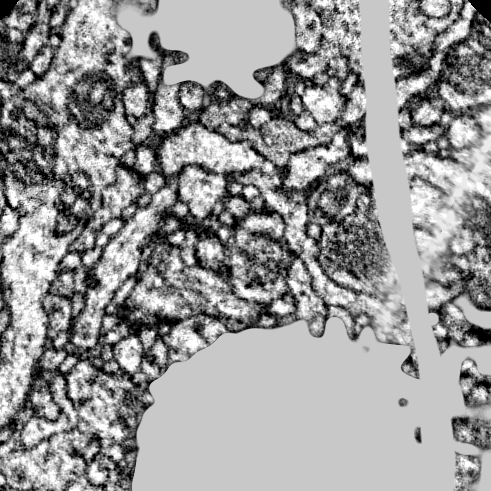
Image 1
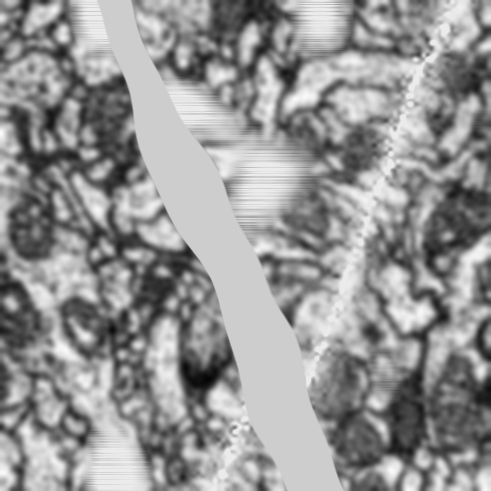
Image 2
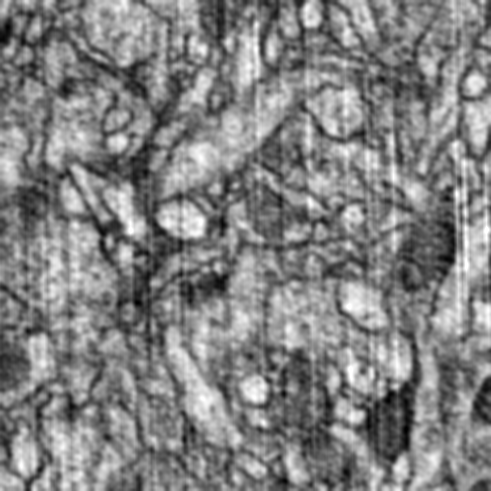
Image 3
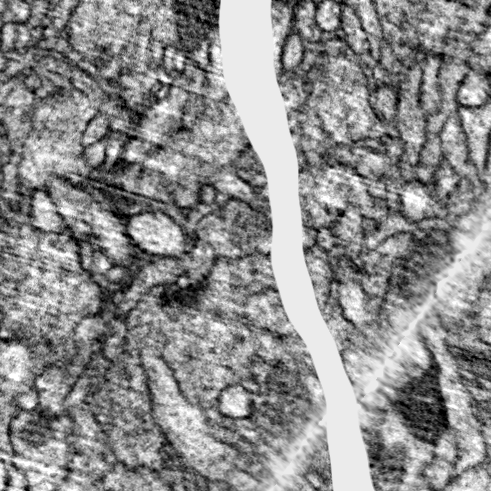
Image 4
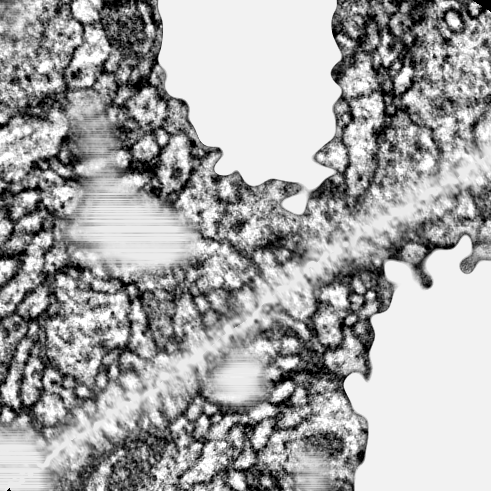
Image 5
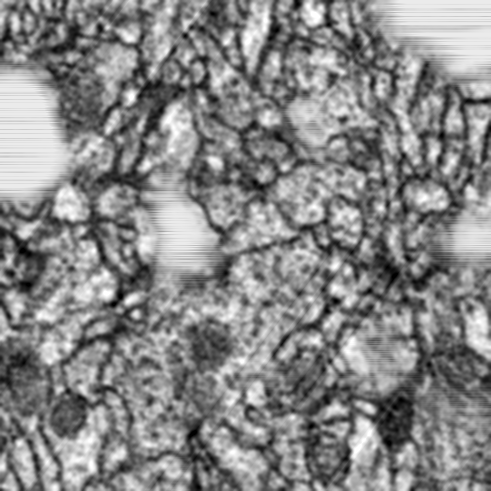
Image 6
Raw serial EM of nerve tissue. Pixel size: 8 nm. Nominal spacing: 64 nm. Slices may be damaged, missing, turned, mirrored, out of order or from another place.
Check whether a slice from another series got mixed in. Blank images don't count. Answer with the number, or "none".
none

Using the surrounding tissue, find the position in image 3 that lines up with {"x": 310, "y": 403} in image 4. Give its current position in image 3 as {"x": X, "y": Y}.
{"x": 325, "y": 390}

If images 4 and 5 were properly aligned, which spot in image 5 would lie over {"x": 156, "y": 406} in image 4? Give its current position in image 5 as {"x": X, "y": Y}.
{"x": 373, "y": 166}

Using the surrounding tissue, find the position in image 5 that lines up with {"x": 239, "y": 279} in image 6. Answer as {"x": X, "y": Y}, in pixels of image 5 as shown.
{"x": 260, "y": 228}

